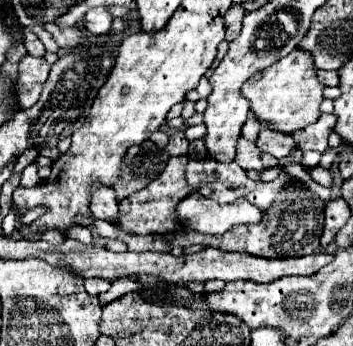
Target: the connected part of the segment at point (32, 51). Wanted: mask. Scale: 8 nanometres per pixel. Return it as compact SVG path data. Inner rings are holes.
M27 27L23 29L23 33L25 33L25 41L23 41L23 45L25 45L27 53L29 53L31 57L43 57L43 55L45 55L45 47L43 47L43 43L37 39L37 35L31 33Z

